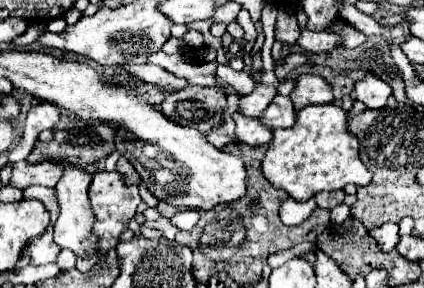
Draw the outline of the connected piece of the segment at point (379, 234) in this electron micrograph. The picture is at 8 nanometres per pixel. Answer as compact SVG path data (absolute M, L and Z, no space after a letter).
M384 224L384 226L372 228L370 236L378 242L378 246L382 250L392 250L396 246L396 240L398 240L398 226L396 224Z

